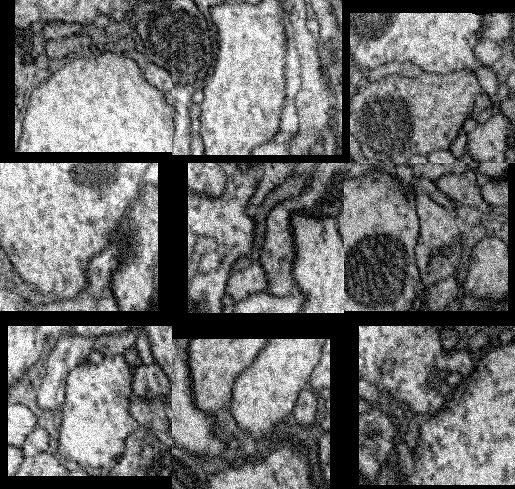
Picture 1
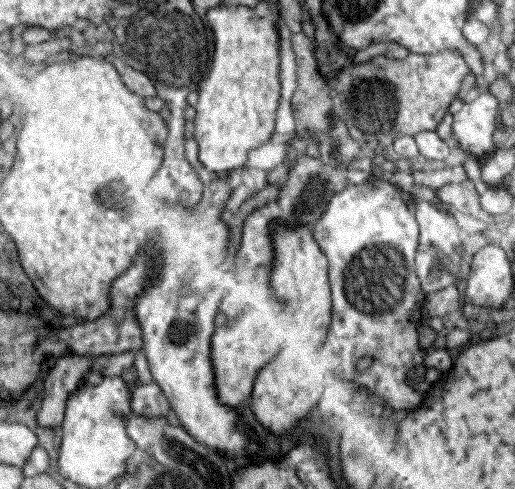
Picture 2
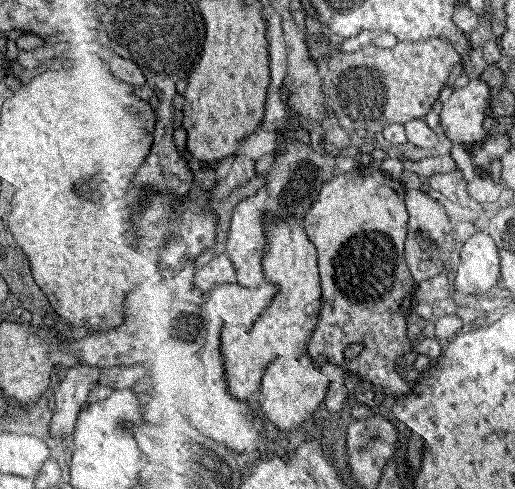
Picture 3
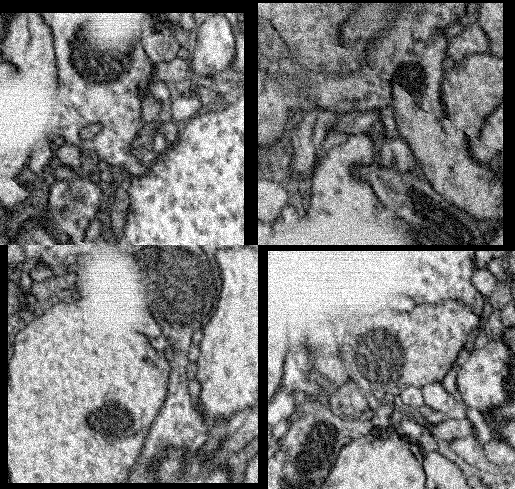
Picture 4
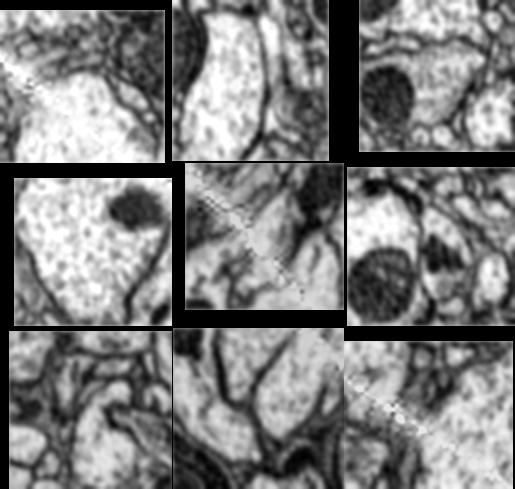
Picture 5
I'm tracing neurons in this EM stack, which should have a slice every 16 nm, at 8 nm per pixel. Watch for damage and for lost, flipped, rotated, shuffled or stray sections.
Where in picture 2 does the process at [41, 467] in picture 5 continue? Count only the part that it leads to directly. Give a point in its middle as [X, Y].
[39, 463]

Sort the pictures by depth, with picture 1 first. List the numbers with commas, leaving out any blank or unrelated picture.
1, 2, 3, 4, 5

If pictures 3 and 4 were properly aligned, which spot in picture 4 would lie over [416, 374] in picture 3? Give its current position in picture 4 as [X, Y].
[152, 155]

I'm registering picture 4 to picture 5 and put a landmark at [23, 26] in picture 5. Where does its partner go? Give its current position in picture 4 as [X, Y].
[34, 252]

